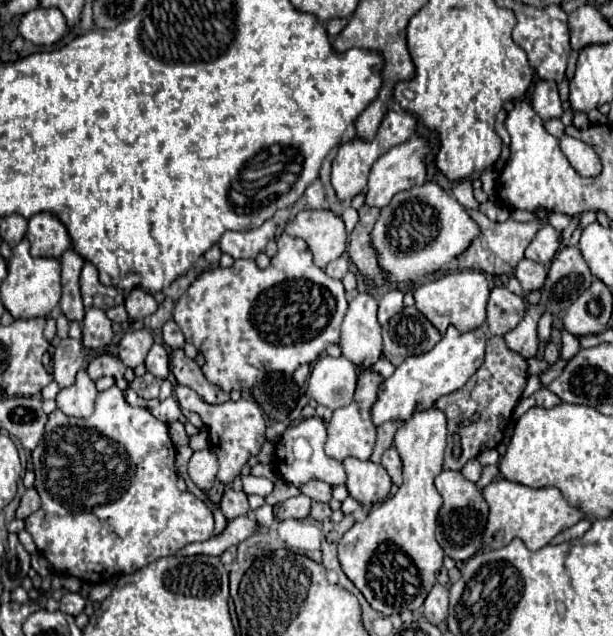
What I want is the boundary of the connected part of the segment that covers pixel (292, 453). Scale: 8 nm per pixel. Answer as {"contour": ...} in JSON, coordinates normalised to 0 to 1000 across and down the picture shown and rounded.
{"contour":[[[507,656],[507,659],[494,659],[491,665],[471,671],[462,687],[455,690],[455,697],[449,700],[449,715],[452,715],[452,741],[455,750],[481,766],[491,766],[511,753],[530,756],[537,763],[560,763],[563,759],[563,741],[560,741],[560,728],[550,722],[540,722],[527,712],[527,700],[533,690],[533,675],[524,656]]]}

